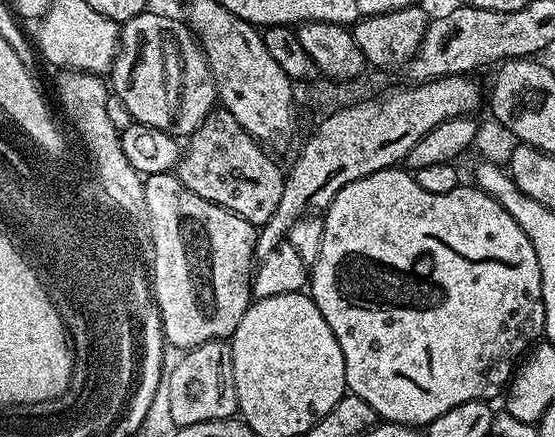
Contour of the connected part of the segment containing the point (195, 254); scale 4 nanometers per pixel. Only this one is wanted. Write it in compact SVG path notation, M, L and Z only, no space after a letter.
M173 171L161 172L145 177L144 196L146 198L146 213L150 220L151 240L154 242L154 264L152 260L152 285L155 302L158 304L160 318L162 319L163 334L165 343L172 349L189 350L200 346L206 340L226 340L234 335L236 326L240 326L240 318L249 310L252 303L252 277L256 267L256 253L254 247L258 241L258 233L255 225L250 224L244 218L240 218L236 213L230 212L227 208L221 208L219 204L208 202L200 198L200 194L192 194L188 186L184 186L178 181L177 175Z

